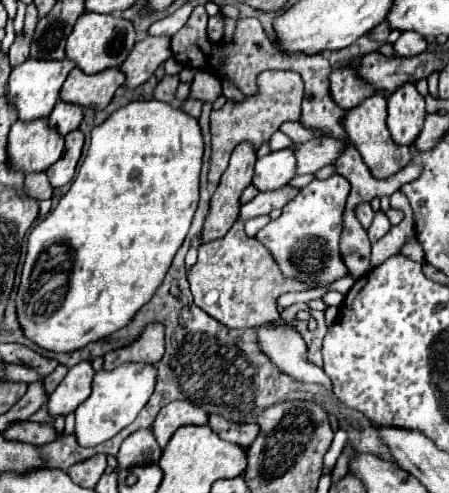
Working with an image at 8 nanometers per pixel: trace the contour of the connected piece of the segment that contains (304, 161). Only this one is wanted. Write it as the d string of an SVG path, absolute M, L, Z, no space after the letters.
M321 137L311 139L307 143L295 145L297 151L297 175L315 173L325 165L333 165L349 147L345 139L333 139L333 137Z

